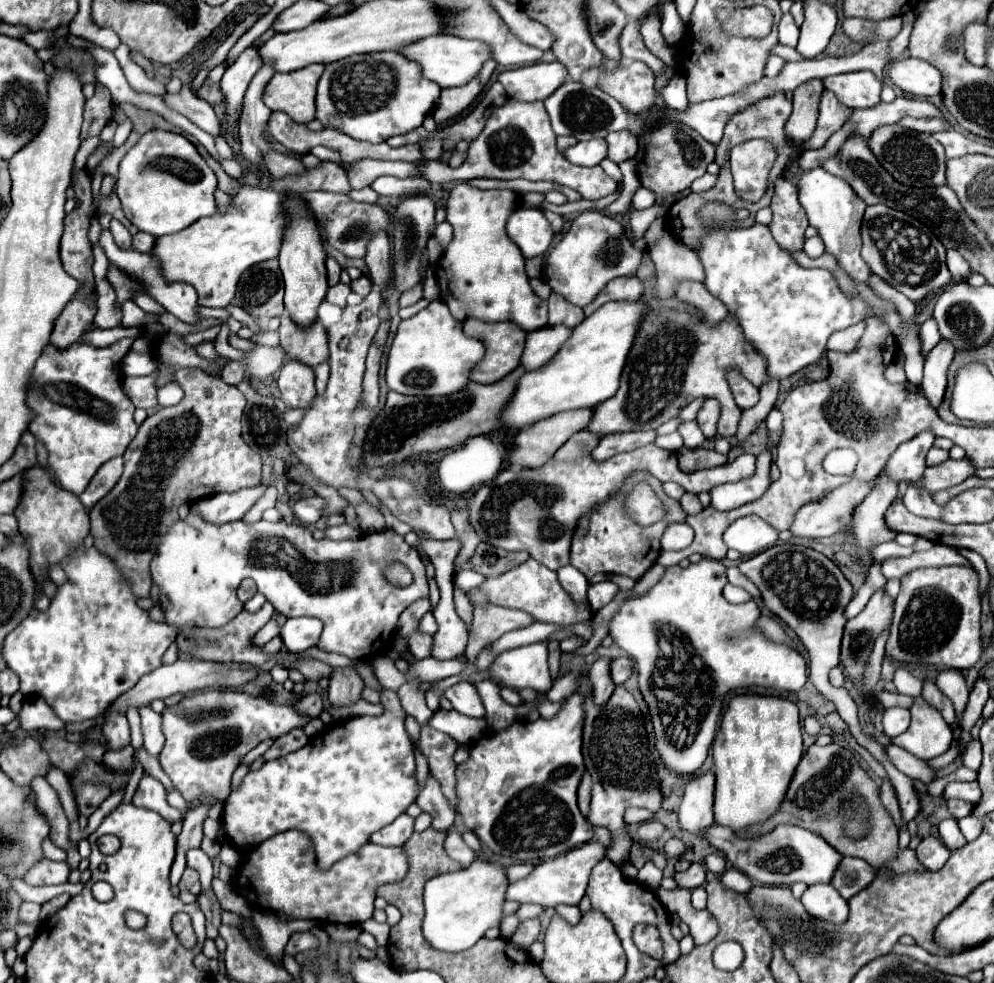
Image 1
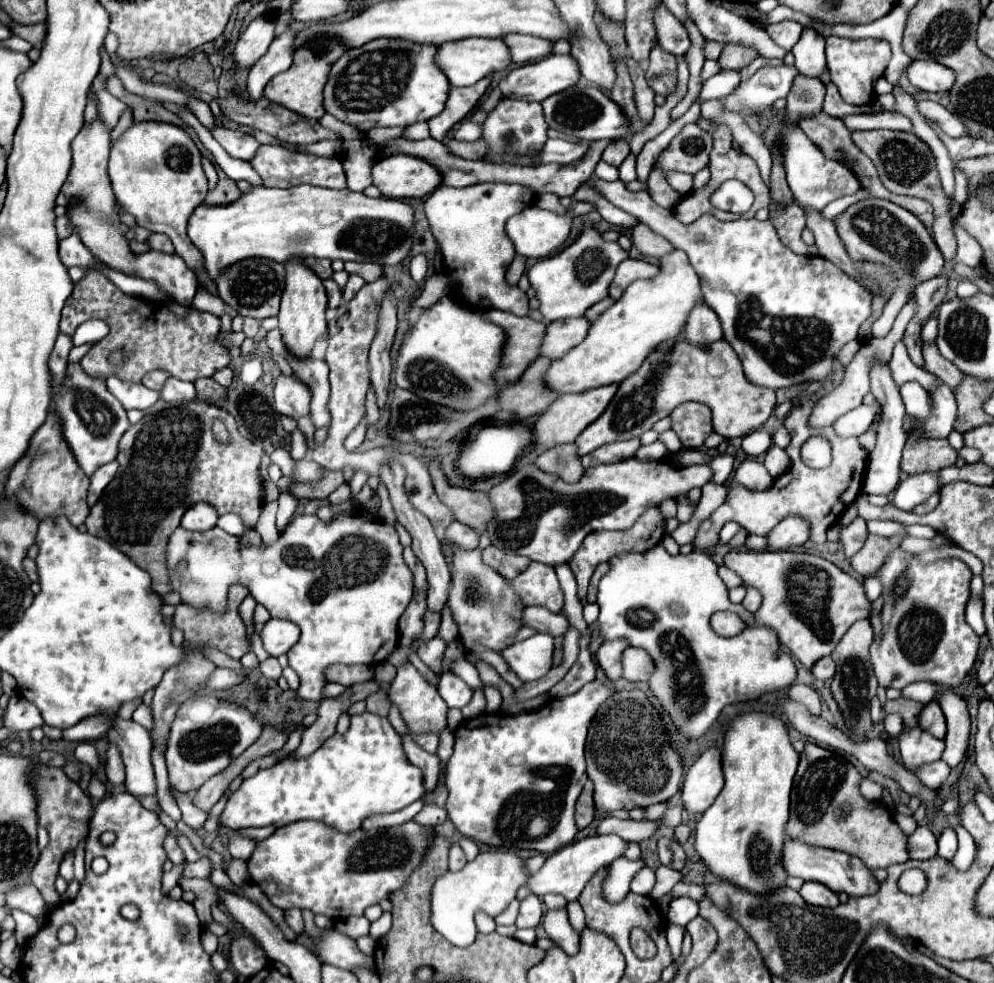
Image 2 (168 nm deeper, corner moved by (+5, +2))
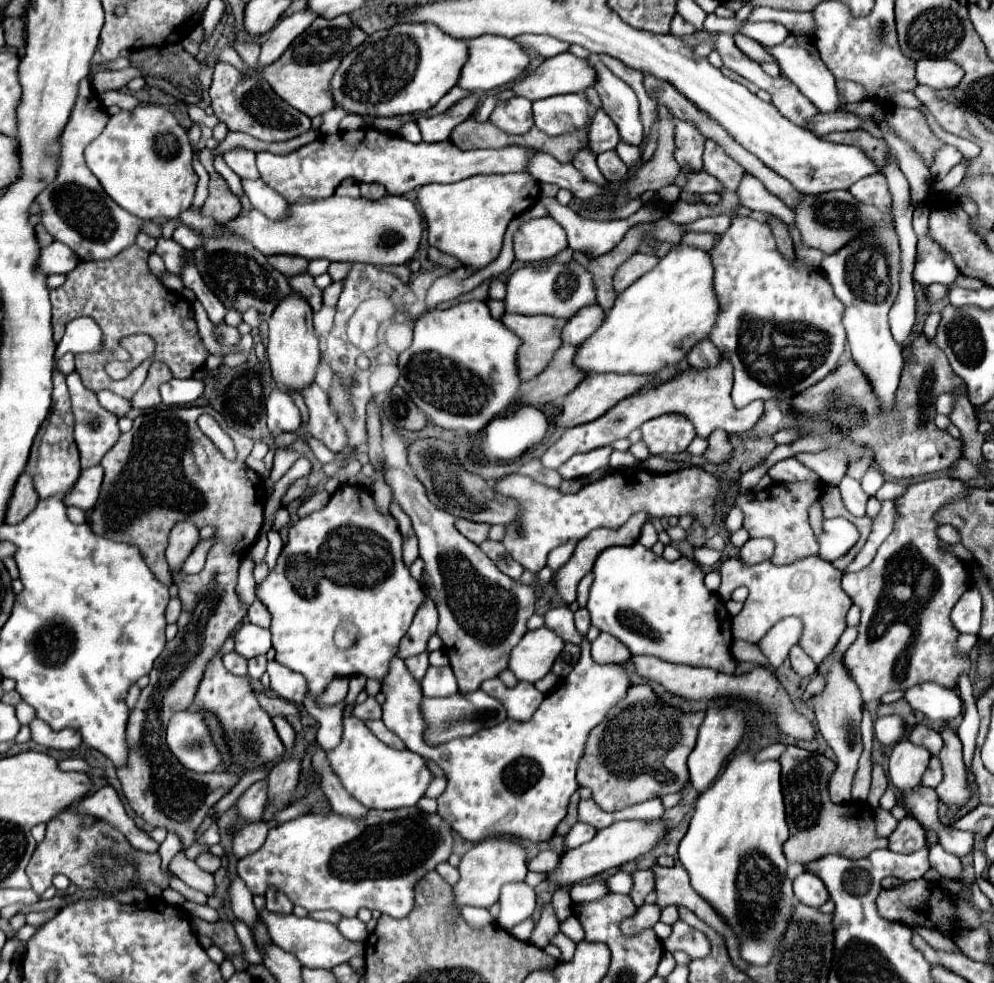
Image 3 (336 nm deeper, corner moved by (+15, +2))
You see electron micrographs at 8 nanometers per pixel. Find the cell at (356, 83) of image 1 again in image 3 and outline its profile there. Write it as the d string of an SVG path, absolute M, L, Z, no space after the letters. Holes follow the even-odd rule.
M395 24L349 52L331 80L335 106L371 118L393 118L433 108L455 84L467 60L467 42L451 40L433 24Z

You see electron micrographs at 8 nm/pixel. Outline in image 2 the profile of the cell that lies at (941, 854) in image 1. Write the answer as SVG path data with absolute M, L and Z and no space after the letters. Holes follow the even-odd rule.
M917 826L907 842L909 856L915 860L929 860L937 856L937 838L927 826Z

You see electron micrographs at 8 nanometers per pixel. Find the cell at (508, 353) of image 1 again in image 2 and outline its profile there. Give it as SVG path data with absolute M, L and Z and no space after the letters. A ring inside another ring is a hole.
M489 310L487 320L499 324L507 332L507 344L503 350L503 362L497 372L499 382L519 380L527 366L539 356L539 348L545 336L545 322L537 322L529 316L515 316L503 310Z

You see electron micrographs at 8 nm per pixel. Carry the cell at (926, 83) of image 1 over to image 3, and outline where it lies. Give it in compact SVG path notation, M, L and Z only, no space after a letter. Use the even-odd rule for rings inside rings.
M917 60L915 64L915 78L919 84L931 86L935 90L939 88L955 88L957 82L961 82L961 68L957 64L951 64L951 60Z

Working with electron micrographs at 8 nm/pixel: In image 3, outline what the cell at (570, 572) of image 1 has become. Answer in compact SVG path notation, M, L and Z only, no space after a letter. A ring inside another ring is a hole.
M475 690L473 694L453 694L447 698L423 698L423 716L429 722L429 728L425 732L425 742L441 744L457 736L471 736L481 728L489 728L493 724L503 722L507 718L505 714L507 714L505 706L499 704L497 698L491 698L481 690Z

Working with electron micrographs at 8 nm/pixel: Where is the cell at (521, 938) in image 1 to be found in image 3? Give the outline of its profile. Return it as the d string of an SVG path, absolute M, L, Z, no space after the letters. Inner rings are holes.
M517 882L517 884L507 884L501 890L501 914L497 918L497 924L505 930L521 924L523 920L527 920L533 910L535 910L535 892L533 888L529 888L525 882Z

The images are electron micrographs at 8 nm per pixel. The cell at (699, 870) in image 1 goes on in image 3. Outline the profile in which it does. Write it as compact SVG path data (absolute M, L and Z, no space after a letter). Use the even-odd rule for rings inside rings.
M651 868L647 870L637 870L633 872L633 890L629 892L631 900L635 902L635 906L641 906L645 902L645 896L655 890L655 874Z

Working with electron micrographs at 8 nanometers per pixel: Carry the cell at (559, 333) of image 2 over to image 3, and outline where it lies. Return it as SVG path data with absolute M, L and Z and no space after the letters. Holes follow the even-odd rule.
M585 306L581 308L575 316L571 316L567 320L567 324L561 330L561 342L567 344L581 344L585 338L589 338L601 324L605 312L601 310L601 306Z

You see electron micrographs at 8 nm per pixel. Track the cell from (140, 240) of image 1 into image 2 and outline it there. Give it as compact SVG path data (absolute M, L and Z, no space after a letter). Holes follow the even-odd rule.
M153 234L153 236L149 238L149 244L151 244L151 248L153 248L153 250L165 252L165 254L173 254L173 252L175 252L175 250L173 250L171 240L169 240L167 236L163 236L163 234Z

